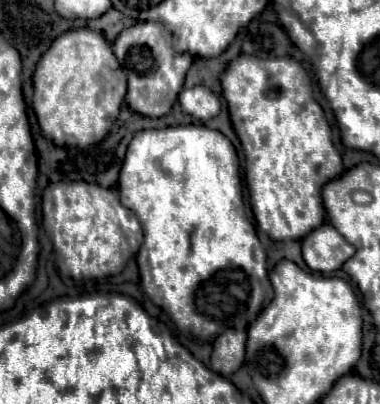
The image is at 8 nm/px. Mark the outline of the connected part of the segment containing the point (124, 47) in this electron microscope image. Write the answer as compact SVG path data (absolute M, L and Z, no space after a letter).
M151 21L123 29L113 43L113 51L129 79L129 91L127 91L129 107L145 117L167 115L177 99L177 93L183 87L185 73L193 57L189 53L181 55L175 53L171 33L161 23L151 23Z

